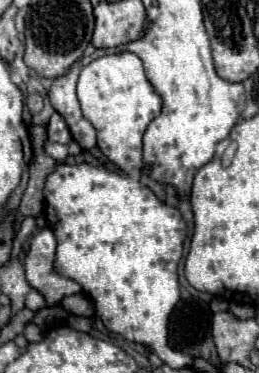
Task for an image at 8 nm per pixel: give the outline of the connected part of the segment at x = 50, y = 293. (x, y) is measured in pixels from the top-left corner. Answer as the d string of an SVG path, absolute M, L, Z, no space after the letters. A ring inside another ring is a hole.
M41 229L31 239L31 247L25 257L27 283L45 297L45 307L57 307L63 297L69 297L81 291L81 287L75 281L65 279L53 271L55 247L57 247L57 241L53 237L53 231Z

